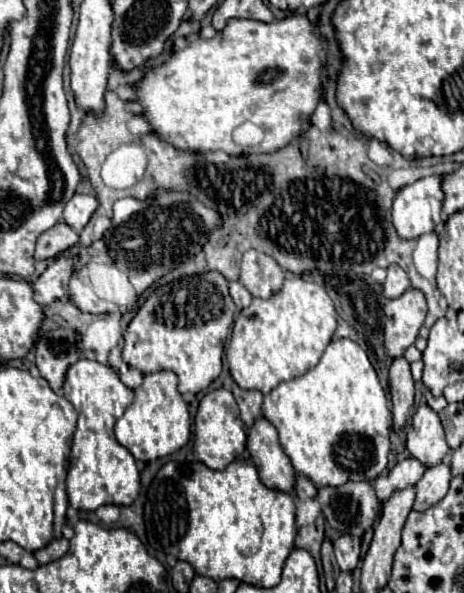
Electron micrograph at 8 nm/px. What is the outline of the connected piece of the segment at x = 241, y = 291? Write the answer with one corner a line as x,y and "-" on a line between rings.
231,282
229,292
231,292
231,298
235,300
235,304
237,304
237,308
239,308
239,310
247,308
247,306
251,304
251,300
253,300
251,292
249,292
241,282

